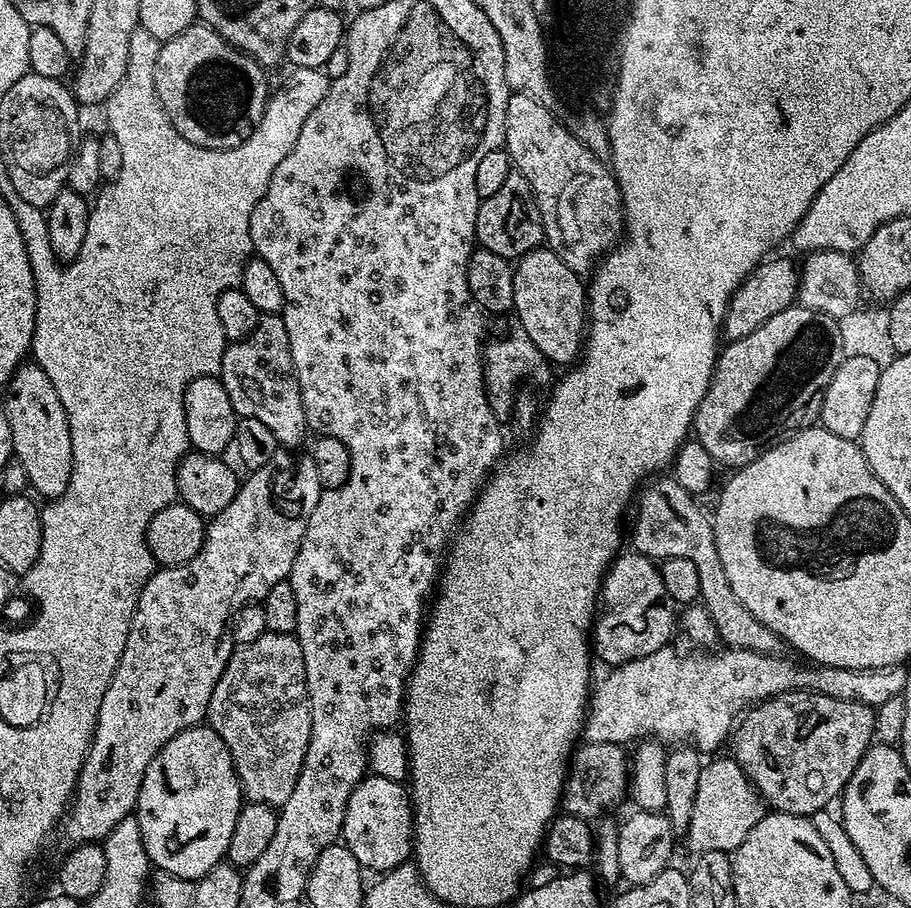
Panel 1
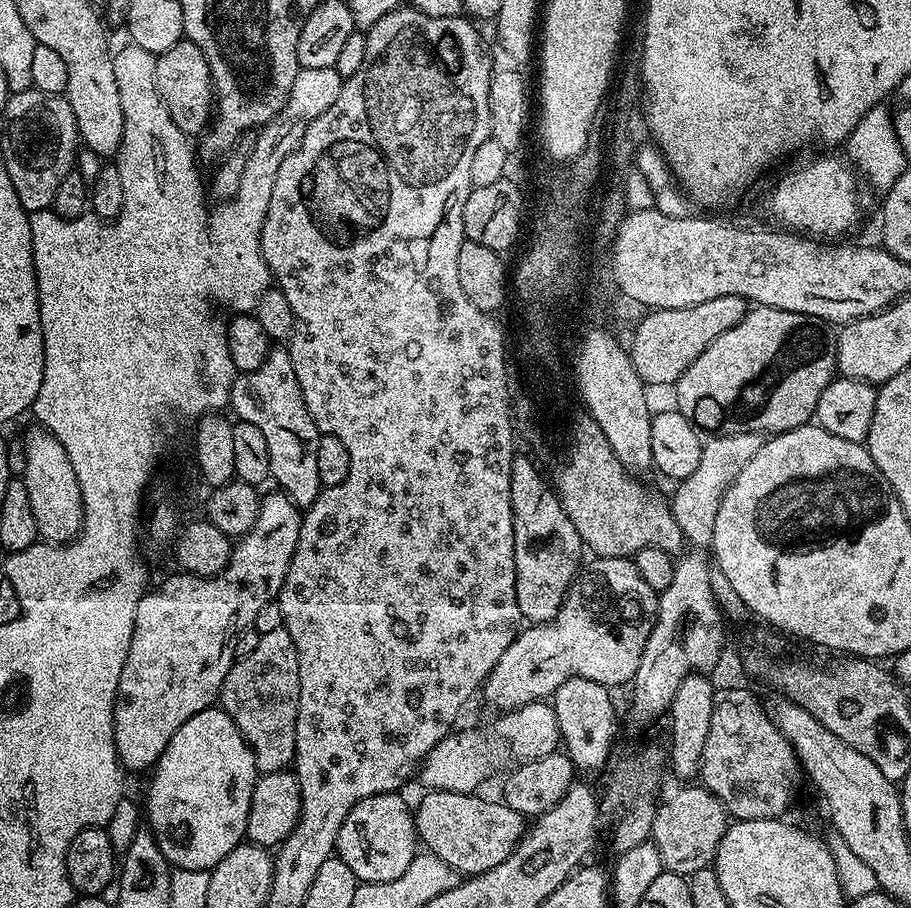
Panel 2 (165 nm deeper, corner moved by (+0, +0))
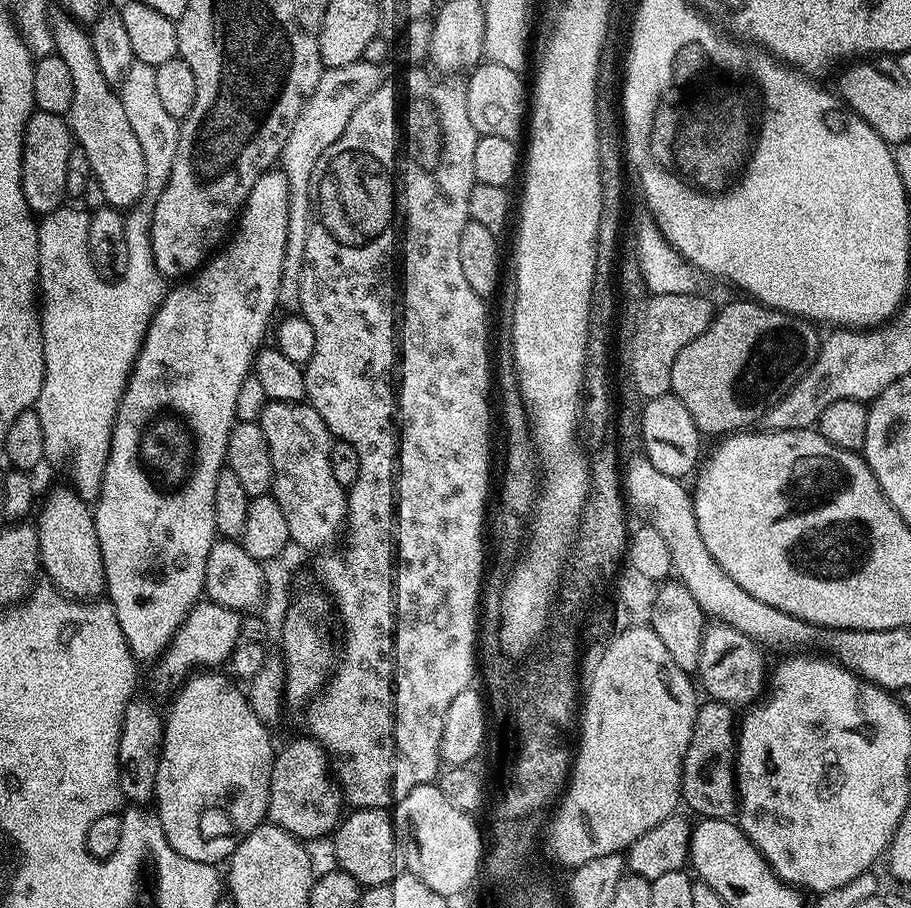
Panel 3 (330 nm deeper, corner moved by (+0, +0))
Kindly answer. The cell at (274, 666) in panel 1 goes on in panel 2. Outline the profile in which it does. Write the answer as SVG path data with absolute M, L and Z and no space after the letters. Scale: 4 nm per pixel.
M284 627L270 630L270 634L260 634L258 646L254 646L251 654L233 659L232 669L226 674L226 682L222 682L218 704L226 714L230 714L230 718L234 718L242 738L250 746L257 773L282 772L295 761L299 701L298 654L290 634Z

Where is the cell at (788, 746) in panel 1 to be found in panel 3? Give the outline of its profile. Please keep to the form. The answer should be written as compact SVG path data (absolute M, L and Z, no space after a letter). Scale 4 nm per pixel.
M705 699L697 707L694 718L694 734L686 750L680 779L680 795L697 817L705 820L723 820L731 817L738 808L736 794L736 737L737 717L732 717L733 709L720 700Z

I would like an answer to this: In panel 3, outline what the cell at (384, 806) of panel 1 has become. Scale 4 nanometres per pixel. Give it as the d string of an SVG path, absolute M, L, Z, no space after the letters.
M358 808L349 813L341 819L330 840L332 852L340 863L337 864L339 871L350 874L361 886L368 888L390 883L398 874L396 831L391 815L383 808Z

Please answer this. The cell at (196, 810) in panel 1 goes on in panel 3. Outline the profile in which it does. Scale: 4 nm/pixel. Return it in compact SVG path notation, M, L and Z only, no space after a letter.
M200 670L188 677L180 685L178 691L171 697L172 709L166 712L164 722L164 745L160 751L158 762L158 782L156 783L156 794L154 797L154 811L160 818L160 825L170 842L170 846L182 858L190 858L194 862L206 862L207 864L219 865L231 857L234 849L244 841L245 836L265 823L268 814L268 803L270 802L270 774L272 773L272 736L269 725L264 724L254 714L254 710L248 705L247 695L242 691L241 685L235 679L226 677L220 670Z

